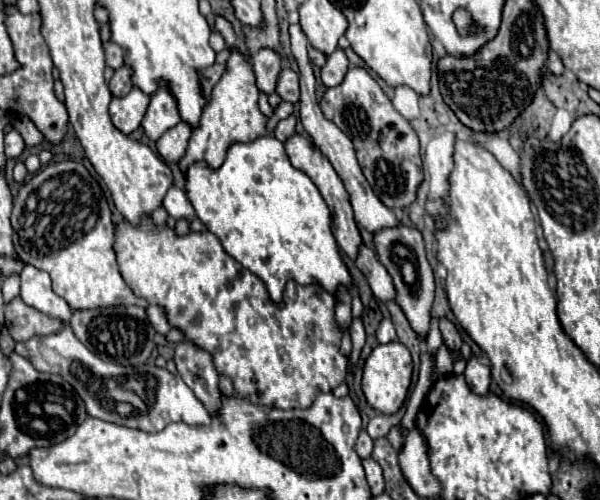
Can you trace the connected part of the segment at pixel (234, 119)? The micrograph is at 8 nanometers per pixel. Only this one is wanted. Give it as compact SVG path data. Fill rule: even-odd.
M231 49L231 57L225 65L227 71L221 77L221 81L213 87L209 105L205 107L201 117L201 125L199 129L193 129L189 147L183 159L179 161L179 169L183 175L187 173L187 167L191 167L191 163L197 161L205 161L211 169L219 169L223 165L223 159L227 157L227 147L231 147L231 143L251 143L251 139L267 135L267 117L259 111L259 91L255 87L255 75L247 57Z

